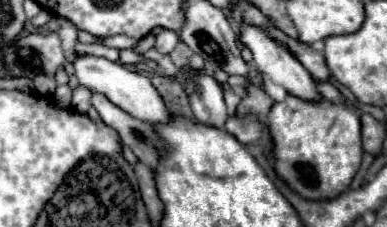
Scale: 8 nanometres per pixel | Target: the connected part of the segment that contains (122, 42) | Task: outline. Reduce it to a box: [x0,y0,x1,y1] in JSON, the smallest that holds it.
[101,34,137,50]

